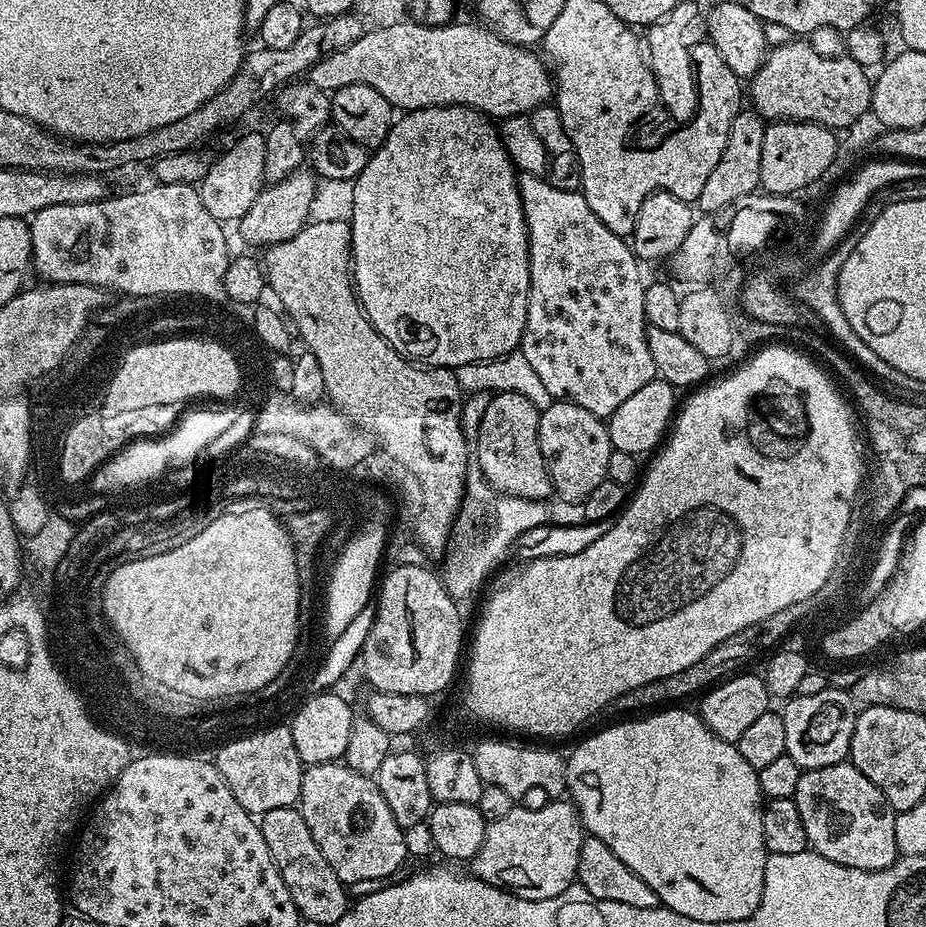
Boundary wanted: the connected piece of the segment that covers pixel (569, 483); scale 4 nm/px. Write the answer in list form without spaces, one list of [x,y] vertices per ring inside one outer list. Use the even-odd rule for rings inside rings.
[[[568,400],[551,403],[540,413],[538,438],[542,458],[552,479],[552,491],[566,503],[583,505],[584,499],[598,487],[598,482],[608,479],[606,461],[613,449],[611,436],[607,423],[590,410]]]

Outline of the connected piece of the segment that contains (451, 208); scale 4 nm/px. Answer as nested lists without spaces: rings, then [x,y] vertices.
[[[461,104],[419,108],[413,112],[405,111],[401,116],[404,117],[401,120],[399,117],[393,123],[379,148],[369,155],[362,174],[355,178],[354,206],[350,219],[352,283],[360,306],[368,315],[369,322],[378,330],[378,334],[382,334],[384,341],[405,360],[411,360],[420,366],[455,370],[467,363],[482,363],[517,351],[520,339],[524,337],[530,290],[528,227],[522,210],[518,173],[500,141],[497,125],[484,113]]]

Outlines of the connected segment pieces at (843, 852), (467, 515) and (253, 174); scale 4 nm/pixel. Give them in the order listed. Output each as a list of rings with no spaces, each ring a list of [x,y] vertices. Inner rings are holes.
[[[850,762],[801,771],[794,799],[798,814],[802,814],[802,826],[806,826],[806,838],[811,851],[822,858],[854,870],[882,870],[898,858],[894,838],[894,822],[898,813],[890,806],[890,802],[886,802],[886,794],[882,794],[882,790],[878,790],[878,786],[874,786],[874,782],[870,782],[870,778],[866,778],[866,774],[862,774],[862,770]]]
[[[469,463],[468,481],[464,487],[464,502],[458,517],[459,532],[455,541],[458,549],[455,550],[454,556],[450,554],[445,557],[444,572],[442,571],[444,588],[461,610],[468,610],[472,599],[479,594],[480,587],[487,582],[488,575],[492,571],[495,573],[501,567],[499,564],[503,562],[504,555],[508,556],[513,551],[513,544],[519,535],[549,523],[548,506],[542,500],[500,495],[488,485],[479,464]],[[487,512],[492,512],[488,516],[488,528],[480,529]]]
[[[258,131],[248,132],[240,136],[221,156],[213,159],[206,178],[202,178],[198,185],[198,191],[202,198],[202,206],[206,211],[214,214],[214,218],[221,222],[239,222],[254,206],[258,194],[266,187],[264,171],[266,170],[266,142]]]

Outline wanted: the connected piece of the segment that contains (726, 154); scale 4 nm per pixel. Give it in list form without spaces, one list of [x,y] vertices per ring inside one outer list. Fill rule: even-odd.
[[[748,106],[736,113],[730,125],[730,138],[726,138],[726,150],[718,158],[718,166],[710,170],[710,178],[702,186],[698,201],[701,213],[715,214],[724,208],[731,208],[738,198],[753,195],[760,188],[760,171],[762,170],[762,138],[766,138],[766,121],[755,108]]]

